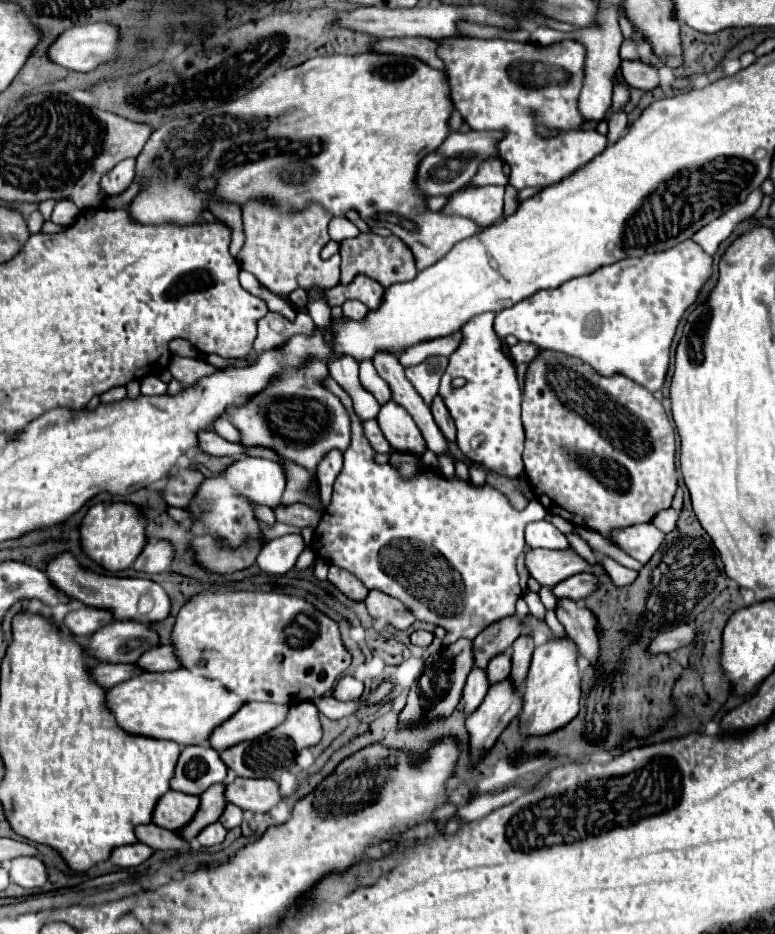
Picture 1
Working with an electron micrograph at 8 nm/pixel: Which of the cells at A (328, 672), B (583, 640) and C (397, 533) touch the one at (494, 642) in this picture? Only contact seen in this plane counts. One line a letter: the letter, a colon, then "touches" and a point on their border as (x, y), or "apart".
A: apart
B: apart
C: touches (493, 623)

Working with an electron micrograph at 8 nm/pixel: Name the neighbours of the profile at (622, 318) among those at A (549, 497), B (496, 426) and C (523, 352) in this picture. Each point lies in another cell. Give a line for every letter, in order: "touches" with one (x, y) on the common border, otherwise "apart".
A: touches (597, 371)
B: touches (493, 327)
C: touches (531, 342)

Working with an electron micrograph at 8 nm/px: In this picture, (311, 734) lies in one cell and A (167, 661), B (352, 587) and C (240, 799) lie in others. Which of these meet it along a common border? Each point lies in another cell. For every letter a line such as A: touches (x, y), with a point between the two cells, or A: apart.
A: apart
B: apart
C: touches (257, 778)

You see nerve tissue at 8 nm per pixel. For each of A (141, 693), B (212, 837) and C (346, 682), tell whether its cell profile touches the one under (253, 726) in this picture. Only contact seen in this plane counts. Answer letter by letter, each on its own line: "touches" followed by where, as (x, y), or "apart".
A: touches (222, 723)
B: apart
C: apart

